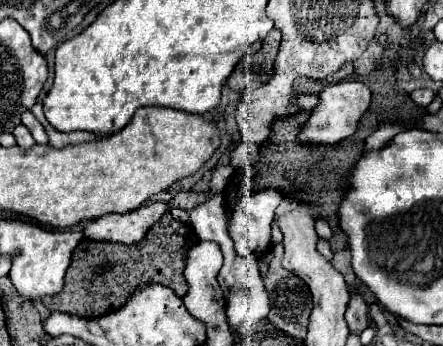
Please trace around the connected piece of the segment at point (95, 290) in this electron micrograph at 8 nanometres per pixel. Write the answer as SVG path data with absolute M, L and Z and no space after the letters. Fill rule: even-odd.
M168 211L160 217L158 223L154 223L154 227L150 227L146 237L134 245L82 239L80 245L74 249L72 263L66 273L64 289L60 291L60 295L44 299L44 303L50 311L60 311L68 315L72 313L84 319L96 319L106 313L118 311L118 305L122 307L138 289L152 283L172 287L172 291L184 295L188 293L188 283L184 279L186 255L188 249L194 247L196 243L198 239L192 227L174 219ZM100 265L112 265L112 267L104 269L102 273L94 273L94 267Z

